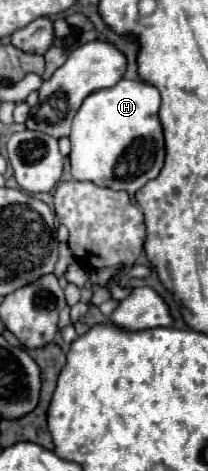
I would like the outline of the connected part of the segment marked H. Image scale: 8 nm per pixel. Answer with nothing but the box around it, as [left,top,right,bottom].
[69,79,165,195]

